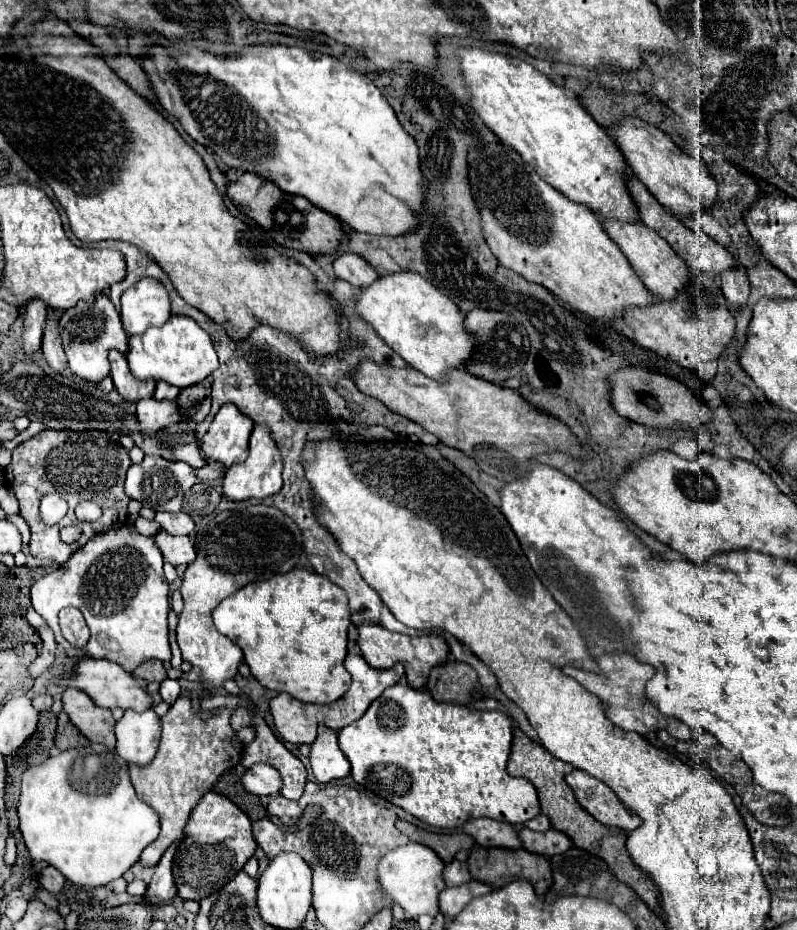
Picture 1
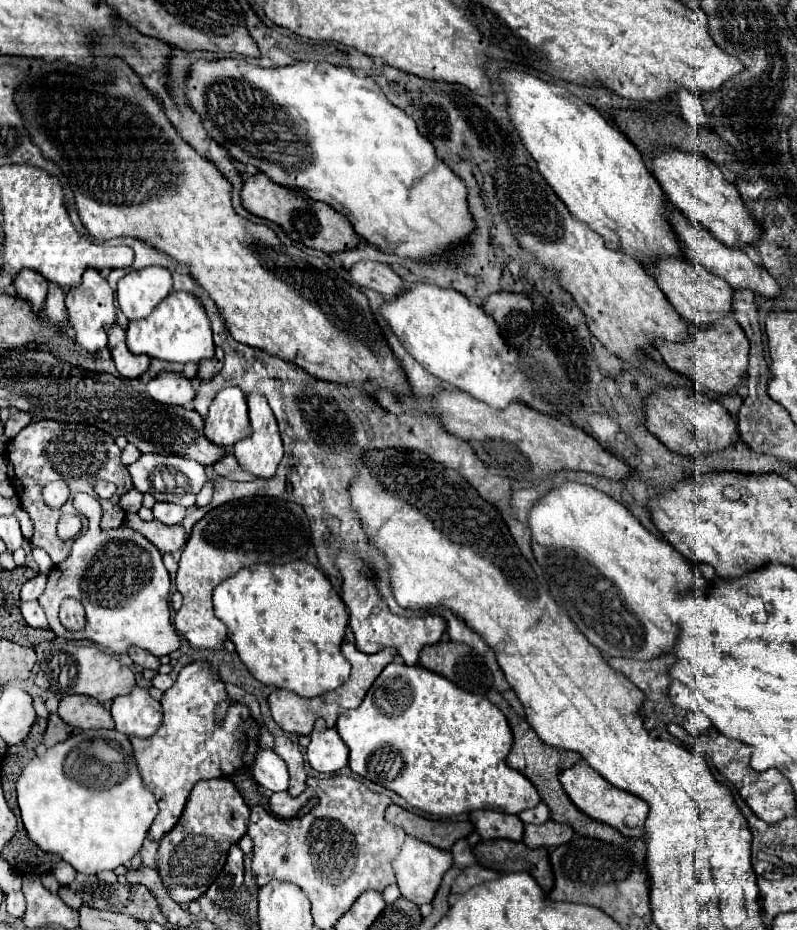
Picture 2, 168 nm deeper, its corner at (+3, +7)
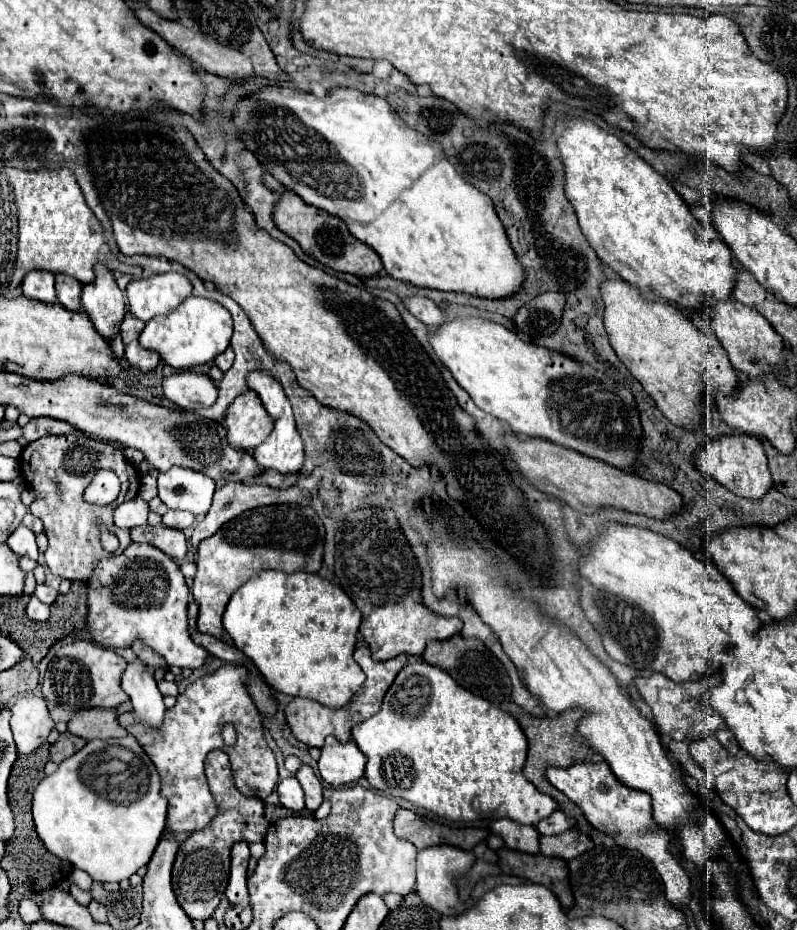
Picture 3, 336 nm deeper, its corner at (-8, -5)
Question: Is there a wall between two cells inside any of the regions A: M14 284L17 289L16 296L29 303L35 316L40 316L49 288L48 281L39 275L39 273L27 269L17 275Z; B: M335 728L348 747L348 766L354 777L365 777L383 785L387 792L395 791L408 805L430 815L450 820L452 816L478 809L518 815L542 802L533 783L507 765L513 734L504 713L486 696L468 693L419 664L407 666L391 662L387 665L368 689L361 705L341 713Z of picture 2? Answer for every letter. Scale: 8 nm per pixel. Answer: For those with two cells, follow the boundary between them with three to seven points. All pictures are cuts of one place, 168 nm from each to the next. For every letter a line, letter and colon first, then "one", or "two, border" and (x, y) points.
A: one
B: one

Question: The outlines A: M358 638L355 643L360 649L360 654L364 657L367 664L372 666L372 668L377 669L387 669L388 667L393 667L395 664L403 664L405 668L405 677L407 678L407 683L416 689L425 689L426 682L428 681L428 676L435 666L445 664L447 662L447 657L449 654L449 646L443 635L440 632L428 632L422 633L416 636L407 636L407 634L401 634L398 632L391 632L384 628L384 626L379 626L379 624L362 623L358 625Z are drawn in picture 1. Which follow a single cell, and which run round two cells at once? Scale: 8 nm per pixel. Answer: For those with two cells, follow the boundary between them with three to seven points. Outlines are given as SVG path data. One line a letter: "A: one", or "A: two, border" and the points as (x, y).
A: one

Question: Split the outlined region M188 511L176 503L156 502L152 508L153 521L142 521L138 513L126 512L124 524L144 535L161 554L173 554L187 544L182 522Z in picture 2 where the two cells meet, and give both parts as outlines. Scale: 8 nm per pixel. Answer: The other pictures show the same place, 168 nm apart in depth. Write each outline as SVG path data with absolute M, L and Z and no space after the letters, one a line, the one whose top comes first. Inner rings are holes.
M156 502L152 508L154 519L161 521L164 525L182 524L188 511L188 508L167 502Z
M126 512L124 524L153 543L161 554L173 554L175 551L183 550L187 544L188 536L182 524L164 525L161 521L142 521L138 513Z

